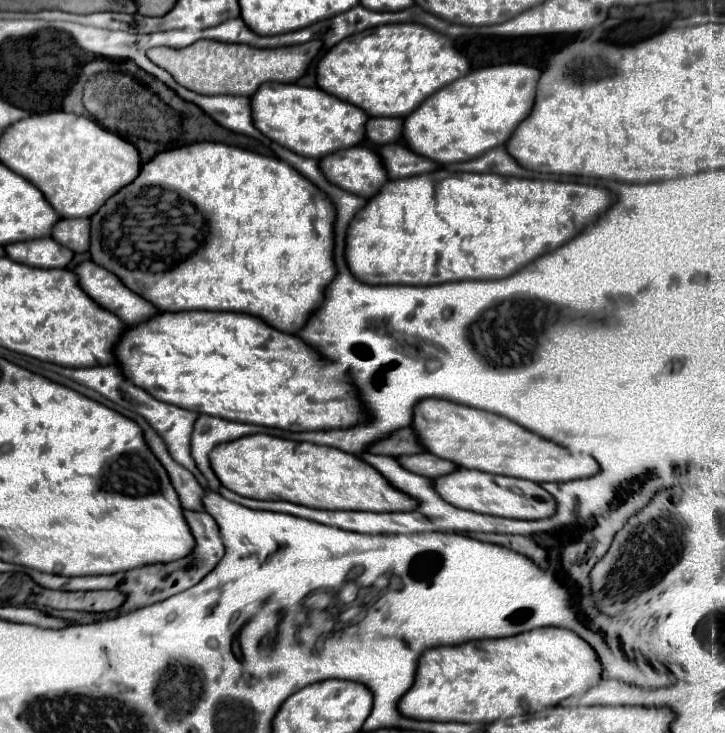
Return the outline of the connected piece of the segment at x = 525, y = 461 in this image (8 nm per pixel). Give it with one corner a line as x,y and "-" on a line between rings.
423,400
415,406
413,428
423,442
423,446
439,456
453,460
461,468
473,468
489,474
515,476
531,480
537,484
543,482
569,482
579,478
591,478
599,474
599,464
595,458
583,452
571,452
555,442
549,442
523,426
495,416
485,410
475,410
469,406
459,406
447,400

